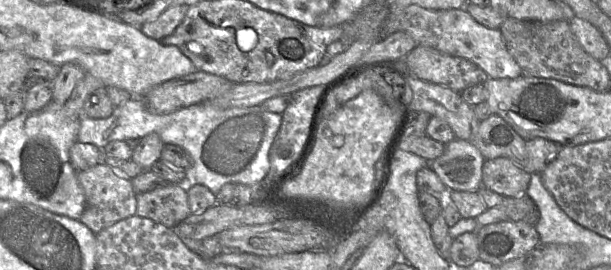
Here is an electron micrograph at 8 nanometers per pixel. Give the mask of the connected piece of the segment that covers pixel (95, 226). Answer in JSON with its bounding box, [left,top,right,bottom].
[78,162,137,234]

